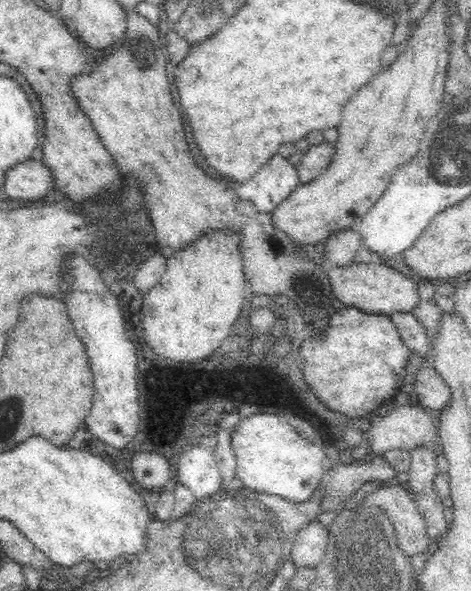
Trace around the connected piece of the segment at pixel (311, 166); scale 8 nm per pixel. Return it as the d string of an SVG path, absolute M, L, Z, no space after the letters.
M323 140L312 144L304 152L304 157L298 164L298 173L301 183L308 183L313 178L325 172L335 156L336 143L330 140Z

